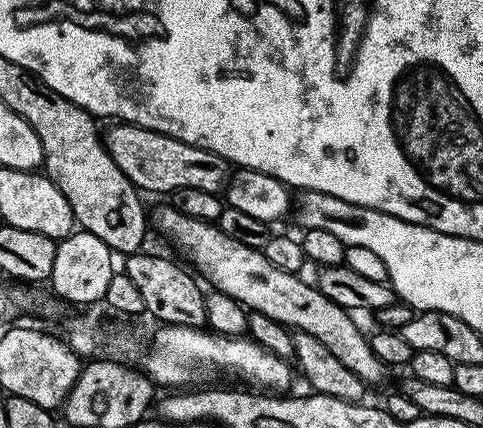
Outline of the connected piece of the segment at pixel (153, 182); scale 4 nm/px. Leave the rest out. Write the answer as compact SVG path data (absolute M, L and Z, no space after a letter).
M113 123L109 130L104 130L103 140L115 167L131 179L138 190L149 193L172 195L176 189L198 189L220 194L228 185L231 166L219 155L191 143L183 143L171 135L159 131L144 129L128 123Z

